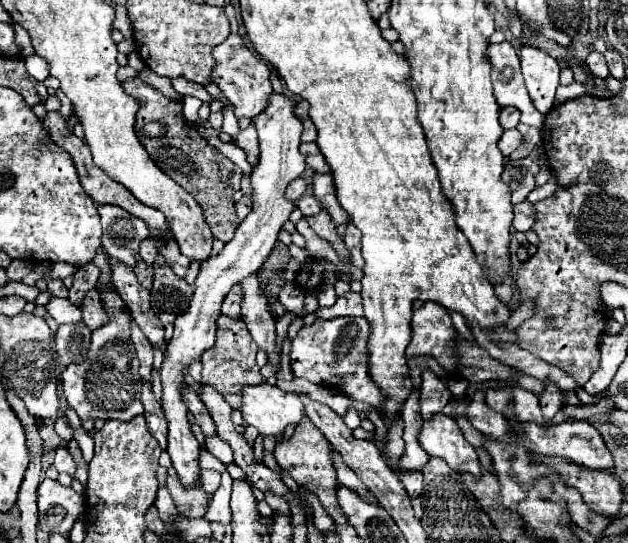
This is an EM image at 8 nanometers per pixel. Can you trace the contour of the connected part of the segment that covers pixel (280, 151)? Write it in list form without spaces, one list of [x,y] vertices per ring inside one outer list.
[[[271,93],[269,95],[269,107],[255,117],[255,127],[259,133],[259,163],[253,167],[251,173],[251,185],[253,185],[253,209],[251,213],[241,221],[239,229],[235,231],[235,237],[223,247],[223,251],[217,257],[209,257],[201,263],[201,271],[195,279],[195,295],[185,311],[185,315],[177,317],[175,321],[175,333],[165,349],[165,359],[159,371],[159,379],[163,385],[161,395],[161,407],[169,421],[169,445],[167,451],[171,455],[173,467],[177,469],[183,485],[195,485],[197,483],[197,457],[199,457],[199,443],[191,431],[191,423],[187,419],[187,403],[183,399],[185,393],[185,369],[193,361],[201,361],[203,351],[211,349],[215,345],[215,321],[221,315],[221,303],[229,289],[239,283],[241,279],[257,273],[261,265],[265,263],[267,255],[271,253],[273,245],[277,243],[277,235],[283,227],[283,223],[289,219],[289,213],[295,209],[295,203],[287,199],[285,187],[291,179],[299,177],[305,171],[305,157],[299,153],[301,143],[301,131],[303,123],[295,115],[295,101],[283,93]]]

